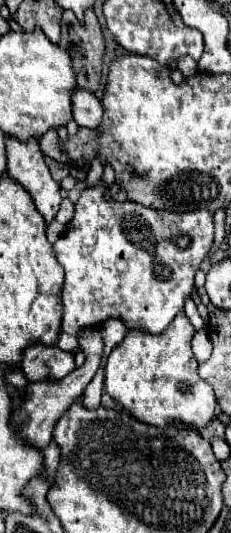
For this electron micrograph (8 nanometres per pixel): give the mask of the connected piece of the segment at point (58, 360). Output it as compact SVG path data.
M36 344L36 346L28 346L22 352L20 368L28 382L40 382L48 376L60 380L68 372L72 372L76 364L72 352L64 352L58 346Z

